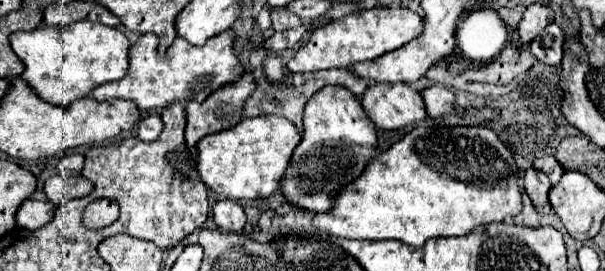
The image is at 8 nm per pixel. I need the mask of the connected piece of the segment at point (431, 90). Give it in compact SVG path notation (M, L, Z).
M433 84L423 90L423 102L425 102L429 118L439 118L445 112L449 112L453 108L453 100L455 100L453 90L449 90L445 86Z

